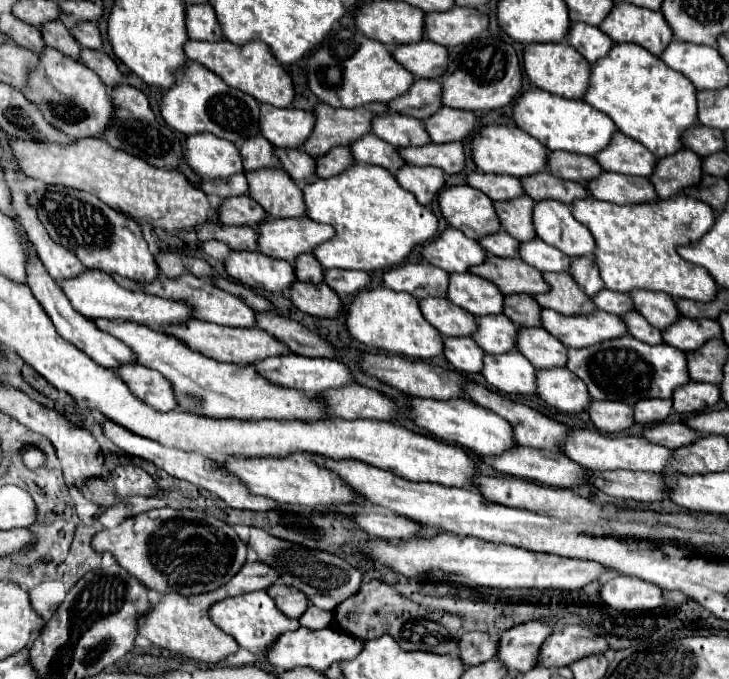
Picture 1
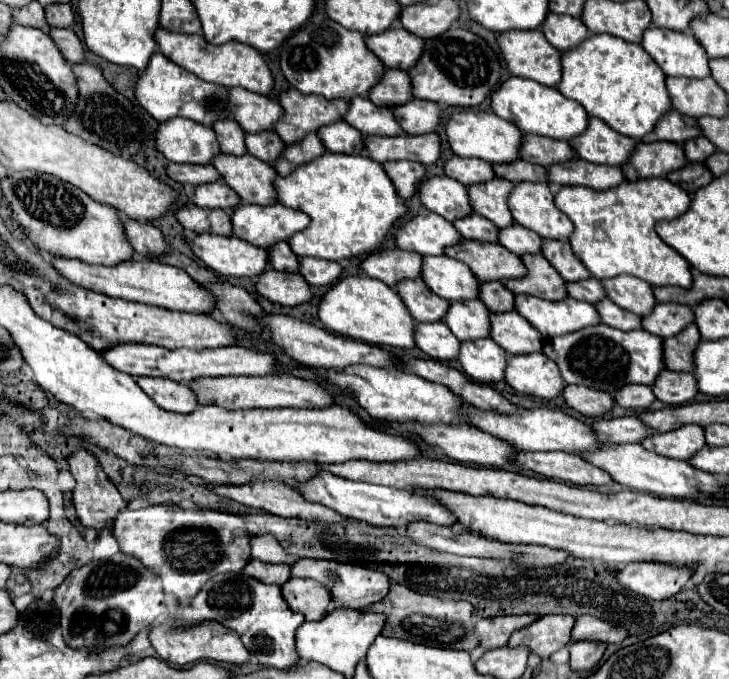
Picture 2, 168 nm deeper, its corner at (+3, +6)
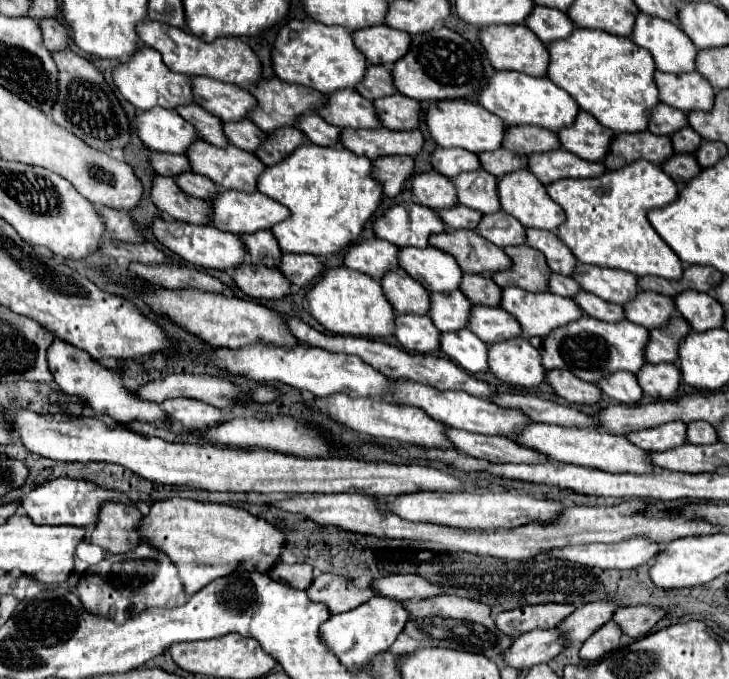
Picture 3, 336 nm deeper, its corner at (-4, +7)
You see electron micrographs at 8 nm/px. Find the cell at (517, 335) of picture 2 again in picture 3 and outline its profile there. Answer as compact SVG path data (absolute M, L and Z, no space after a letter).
M473 305L473 315L469 317L467 329L479 335L479 339L487 345L523 335L519 323L501 307Z

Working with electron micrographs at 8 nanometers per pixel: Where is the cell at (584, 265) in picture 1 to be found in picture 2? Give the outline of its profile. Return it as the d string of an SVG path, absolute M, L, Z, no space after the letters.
M544 240L544 258L550 260L550 264L560 272L560 276L566 282L578 282L590 278L588 268L574 256L568 240Z

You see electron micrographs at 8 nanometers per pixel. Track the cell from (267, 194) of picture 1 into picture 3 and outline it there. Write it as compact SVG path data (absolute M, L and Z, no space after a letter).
M197 141L185 155L193 173L209 177L219 187L243 193L257 191L257 177L265 169L261 161L253 159L253 153L239 151L239 147L233 145L213 147L205 141Z

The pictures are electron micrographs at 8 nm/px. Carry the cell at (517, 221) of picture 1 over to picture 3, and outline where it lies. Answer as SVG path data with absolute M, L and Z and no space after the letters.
M469 171L455 175L453 185L457 189L457 201L465 207L481 211L483 215L495 213L501 209L497 195L497 177L487 171Z

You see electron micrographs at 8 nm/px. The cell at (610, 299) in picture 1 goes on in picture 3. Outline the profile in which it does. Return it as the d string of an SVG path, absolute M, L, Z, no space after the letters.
M553 273L553 275L549 275L549 291L555 295L561 295L561 297L573 297L577 291L581 291L581 287L577 283L573 283L571 277Z

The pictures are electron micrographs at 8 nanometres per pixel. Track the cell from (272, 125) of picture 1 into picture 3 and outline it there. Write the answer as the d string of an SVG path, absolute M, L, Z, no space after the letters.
M191 77L195 103L221 121L241 121L257 105L253 95L237 85L209 77Z

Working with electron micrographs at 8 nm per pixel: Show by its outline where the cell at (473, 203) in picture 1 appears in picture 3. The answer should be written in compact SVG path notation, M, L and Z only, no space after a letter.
M437 171L417 173L411 179L411 193L417 197L417 201L431 209L443 209L453 207L457 203L455 187L449 177L443 177Z

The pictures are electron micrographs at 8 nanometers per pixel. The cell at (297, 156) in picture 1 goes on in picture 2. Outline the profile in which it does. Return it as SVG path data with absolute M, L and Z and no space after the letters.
M260 132L246 134L246 148L252 156L272 164L274 160L278 160L278 156L282 156L282 148L286 148L286 144L276 132Z

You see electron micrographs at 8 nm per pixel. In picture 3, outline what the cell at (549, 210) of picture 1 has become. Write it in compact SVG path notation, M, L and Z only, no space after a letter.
M511 171L509 175L503 175L497 181L497 193L501 201L501 209L509 215L513 215L523 227L535 227L535 229L549 229L555 231L559 223L563 223L565 215L553 199L549 199L545 185L531 173L531 171Z

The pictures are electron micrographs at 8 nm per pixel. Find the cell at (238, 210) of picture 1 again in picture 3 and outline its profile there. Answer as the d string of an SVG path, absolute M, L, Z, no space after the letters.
M191 171L177 175L175 183L181 187L183 193L187 193L191 197L199 197L199 199L211 199L217 193L217 187L213 181L209 181L207 177L199 175L199 173L191 173Z

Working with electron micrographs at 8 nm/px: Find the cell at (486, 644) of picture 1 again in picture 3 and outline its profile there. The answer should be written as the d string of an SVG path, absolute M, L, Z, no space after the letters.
M539 603L533 607L517 607L513 611L503 611L495 615L495 623L499 631L511 637L519 637L521 633L533 629L557 627L575 609L577 607L569 607L567 603Z

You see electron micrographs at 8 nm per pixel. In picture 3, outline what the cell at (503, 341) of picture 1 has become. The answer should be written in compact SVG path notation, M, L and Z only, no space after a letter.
M449 291L441 295L429 293L429 297L431 309L427 315L433 319L433 325L439 331L457 331L467 325L471 303L465 295L461 295L461 291Z

